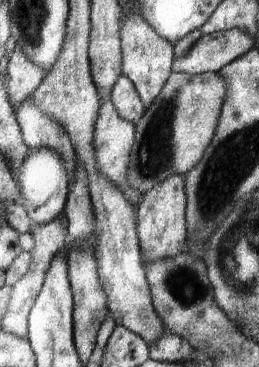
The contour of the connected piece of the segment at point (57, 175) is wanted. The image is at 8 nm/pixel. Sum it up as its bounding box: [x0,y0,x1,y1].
[17,149,72,225]

